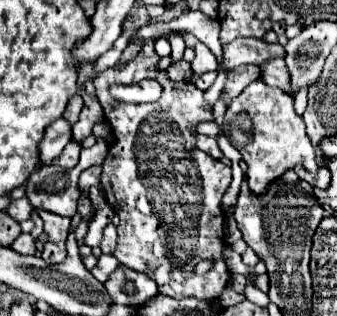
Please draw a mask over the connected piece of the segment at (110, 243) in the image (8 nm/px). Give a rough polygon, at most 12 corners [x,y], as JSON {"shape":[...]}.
{"shape":[[111,223],[104,228],[100,248],[113,254],[117,228]]}

